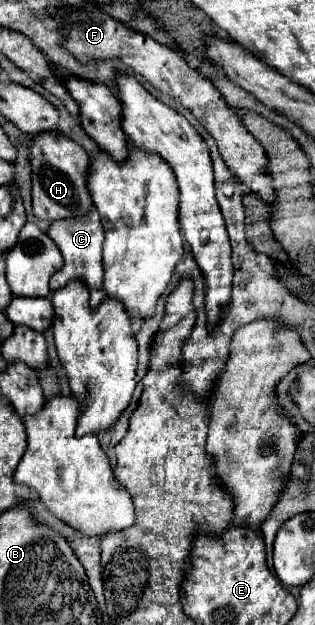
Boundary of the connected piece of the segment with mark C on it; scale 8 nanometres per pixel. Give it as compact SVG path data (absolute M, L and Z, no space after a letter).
M94 208L86 216L80 216L80 218L70 218L70 220L64 218L64 220L50 222L48 236L54 240L54 244L60 248L60 252L64 256L64 266L56 272L56 276L50 278L50 290L58 290L58 288L66 286L70 280L80 278L90 288L90 302L96 308L104 298L104 290L102 290L102 278L104 278L104 268L102 268L104 228L102 228L102 222L100 222L100 214L96 214L96 208Z

